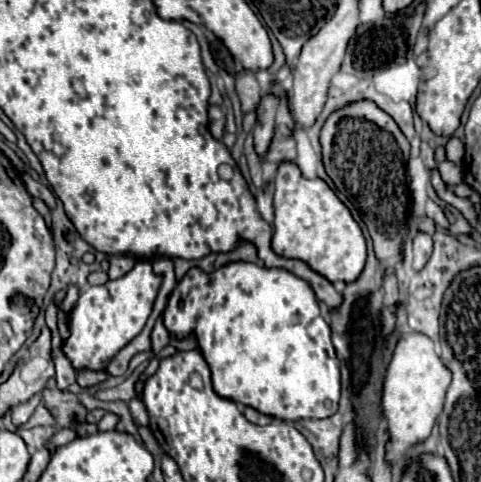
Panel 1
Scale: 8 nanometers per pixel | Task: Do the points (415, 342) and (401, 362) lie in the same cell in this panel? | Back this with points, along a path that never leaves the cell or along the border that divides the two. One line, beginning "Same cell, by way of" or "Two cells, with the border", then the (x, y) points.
Same cell, by way of (410, 352)

